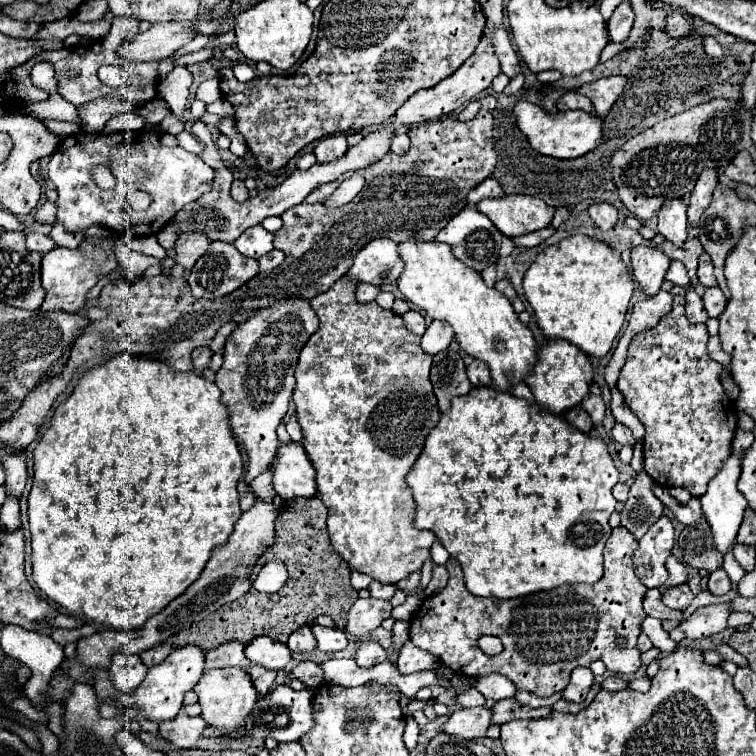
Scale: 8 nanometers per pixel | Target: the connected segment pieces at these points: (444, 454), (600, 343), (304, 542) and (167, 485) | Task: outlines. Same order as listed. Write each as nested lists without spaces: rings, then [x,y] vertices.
[[[478,386],[478,388],[472,388],[470,394],[466,396],[452,398],[450,410],[440,416],[438,424],[428,434],[422,446],[422,452],[418,456],[418,462],[410,468],[406,482],[412,488],[412,494],[418,506],[414,526],[428,528],[438,536],[438,540],[450,552],[450,556],[454,556],[460,562],[466,588],[476,596],[492,596],[492,598],[508,600],[508,598],[518,598],[540,590],[550,590],[562,584],[580,584],[580,582],[594,584],[602,576],[602,550],[612,532],[612,528],[608,526],[608,516],[614,512],[614,506],[616,506],[612,488],[618,482],[618,470],[614,468],[612,456],[608,454],[606,442],[602,438],[582,434],[580,430],[576,430],[576,426],[566,422],[566,418],[556,416],[538,404],[530,404],[524,398],[516,398],[508,392],[498,392],[488,386]]]
[[[584,234],[544,248],[524,274],[524,294],[546,338],[562,338],[582,352],[604,358],[622,330],[634,282],[622,256],[608,244]]]
[[[320,496],[294,498],[282,504],[276,518],[276,542],[258,558],[250,574],[252,582],[256,580],[258,570],[270,560],[284,562],[290,574],[280,592],[260,594],[256,588],[250,588],[250,592],[246,592],[240,600],[224,604],[196,626],[174,636],[174,644],[194,644],[210,650],[228,640],[240,640],[248,644],[256,636],[270,636],[276,642],[286,642],[294,630],[310,624],[320,614],[330,616],[338,628],[346,628],[346,616],[352,604],[358,600],[358,592],[350,586],[348,564],[330,544],[326,530],[326,506]]]
[[[118,354],[106,364],[94,366],[82,374],[74,392],[54,410],[50,426],[34,450],[34,484],[28,496],[28,518],[32,532],[32,570],[38,588],[70,614],[98,622],[100,626],[136,630],[148,618],[158,614],[168,602],[178,598],[204,570],[214,546],[226,544],[242,510],[236,484],[244,474],[240,450],[228,424],[228,408],[220,402],[220,388],[196,372],[176,372],[164,360],[136,358]]]

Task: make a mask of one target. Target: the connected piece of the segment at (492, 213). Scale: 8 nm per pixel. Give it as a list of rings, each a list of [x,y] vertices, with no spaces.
[[[534,196],[484,198],[476,204],[476,208],[486,214],[504,236],[510,238],[550,226],[554,216],[554,208]]]

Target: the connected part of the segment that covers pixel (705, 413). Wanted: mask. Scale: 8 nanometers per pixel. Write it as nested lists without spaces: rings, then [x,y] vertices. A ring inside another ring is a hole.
[[[676,294],[672,312],[632,340],[618,390],[646,428],[644,468],[648,476],[660,486],[682,486],[700,498],[732,452],[738,418],[718,378],[722,364],[708,356],[708,330],[704,324],[690,324],[684,306],[684,296]]]

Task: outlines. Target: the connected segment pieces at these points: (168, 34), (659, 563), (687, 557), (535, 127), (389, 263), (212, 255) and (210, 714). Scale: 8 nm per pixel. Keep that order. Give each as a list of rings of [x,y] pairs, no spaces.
[[[164,22],[152,24],[144,34],[138,34],[122,44],[120,58],[128,62],[150,62],[172,56],[178,48],[188,44],[196,34],[190,28],[192,22]]]
[[[660,516],[658,522],[644,534],[636,552],[632,554],[634,574],[646,588],[660,588],[666,578],[668,570],[664,566],[668,554],[674,546],[674,526],[666,516]]]
[[[706,520],[686,526],[680,532],[676,544],[680,548],[680,560],[692,568],[704,568],[708,572],[714,572],[722,566],[722,554],[714,546],[710,528],[706,532]]]
[[[518,102],[514,106],[514,116],[516,116],[518,130],[528,138],[532,150],[536,150],[538,154],[544,154],[544,156],[554,156],[560,160],[578,158],[578,156],[594,150],[602,138],[602,120],[584,110],[548,114],[542,108],[538,108],[536,104]]]
[[[374,238],[356,254],[348,276],[360,282],[386,286],[398,282],[402,270],[404,262],[400,262],[396,242],[388,238]]]
[[[212,242],[210,248],[206,250],[206,254],[194,264],[194,268],[190,270],[188,276],[188,284],[192,288],[192,294],[196,298],[222,298],[230,292],[234,292],[236,288],[244,286],[250,278],[254,278],[258,272],[258,260],[252,258],[244,258],[232,244],[226,242]]]
[[[230,666],[230,668],[214,668],[208,670],[200,676],[198,684],[194,686],[194,692],[198,694],[198,702],[202,706],[202,718],[206,720],[208,726],[220,730],[222,734],[230,734],[234,730],[238,730],[240,726],[244,726],[248,714],[252,712],[256,700],[258,700],[258,692],[252,686],[252,678],[248,674],[248,670]]]

